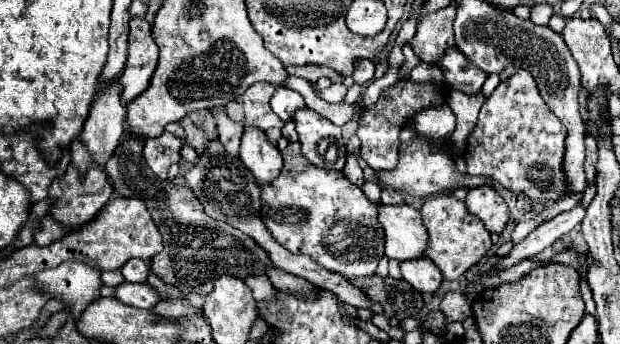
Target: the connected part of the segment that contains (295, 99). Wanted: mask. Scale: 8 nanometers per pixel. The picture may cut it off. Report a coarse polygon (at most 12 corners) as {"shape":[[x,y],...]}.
{"shape":[[276,87],[270,107],[286,123],[304,107],[300,93]]}

